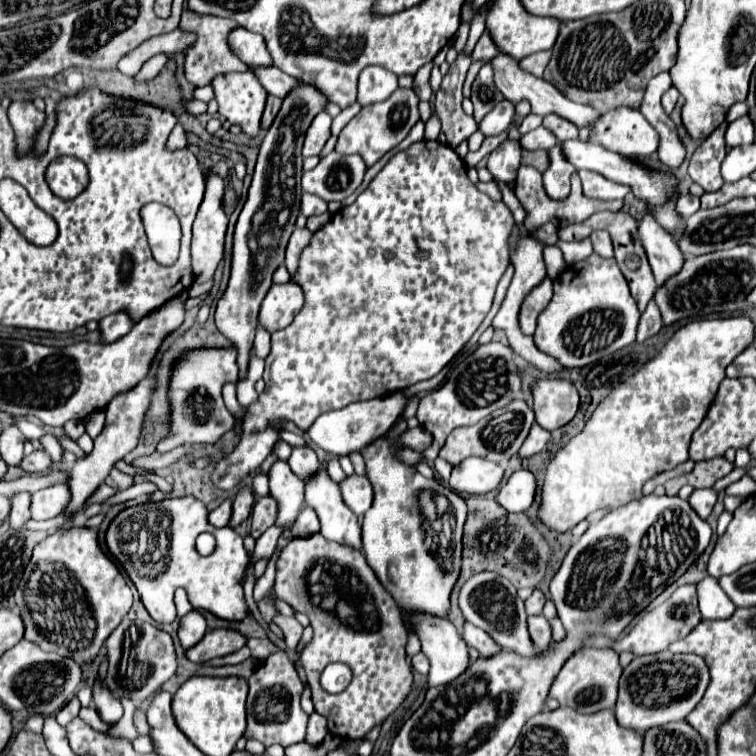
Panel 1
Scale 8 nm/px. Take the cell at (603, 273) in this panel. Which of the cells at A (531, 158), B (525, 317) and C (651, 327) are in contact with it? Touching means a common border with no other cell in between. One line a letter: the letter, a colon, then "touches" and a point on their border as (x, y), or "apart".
A: apart
B: touches (543, 308)
C: touches (635, 333)

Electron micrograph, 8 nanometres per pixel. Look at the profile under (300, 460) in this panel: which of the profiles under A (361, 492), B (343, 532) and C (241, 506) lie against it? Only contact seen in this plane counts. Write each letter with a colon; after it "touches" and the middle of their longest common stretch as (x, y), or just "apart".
A: apart
B: touches (312, 474)
C: apart

